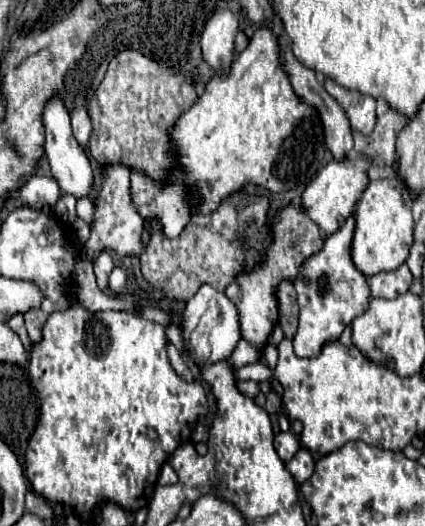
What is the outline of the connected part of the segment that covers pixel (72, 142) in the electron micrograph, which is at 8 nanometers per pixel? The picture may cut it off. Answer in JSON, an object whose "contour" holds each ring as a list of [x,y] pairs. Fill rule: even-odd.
{"contour":[[[51,98],[45,106],[43,112],[43,124],[45,124],[45,156],[49,160],[51,172],[55,176],[55,180],[59,182],[59,188],[63,194],[71,194],[75,198],[83,198],[89,196],[89,192],[93,190],[93,172],[91,172],[91,164],[85,156],[85,152],[81,150],[81,146],[77,144],[73,132],[71,132],[71,118],[69,112],[65,110],[63,102],[59,98]]]}

